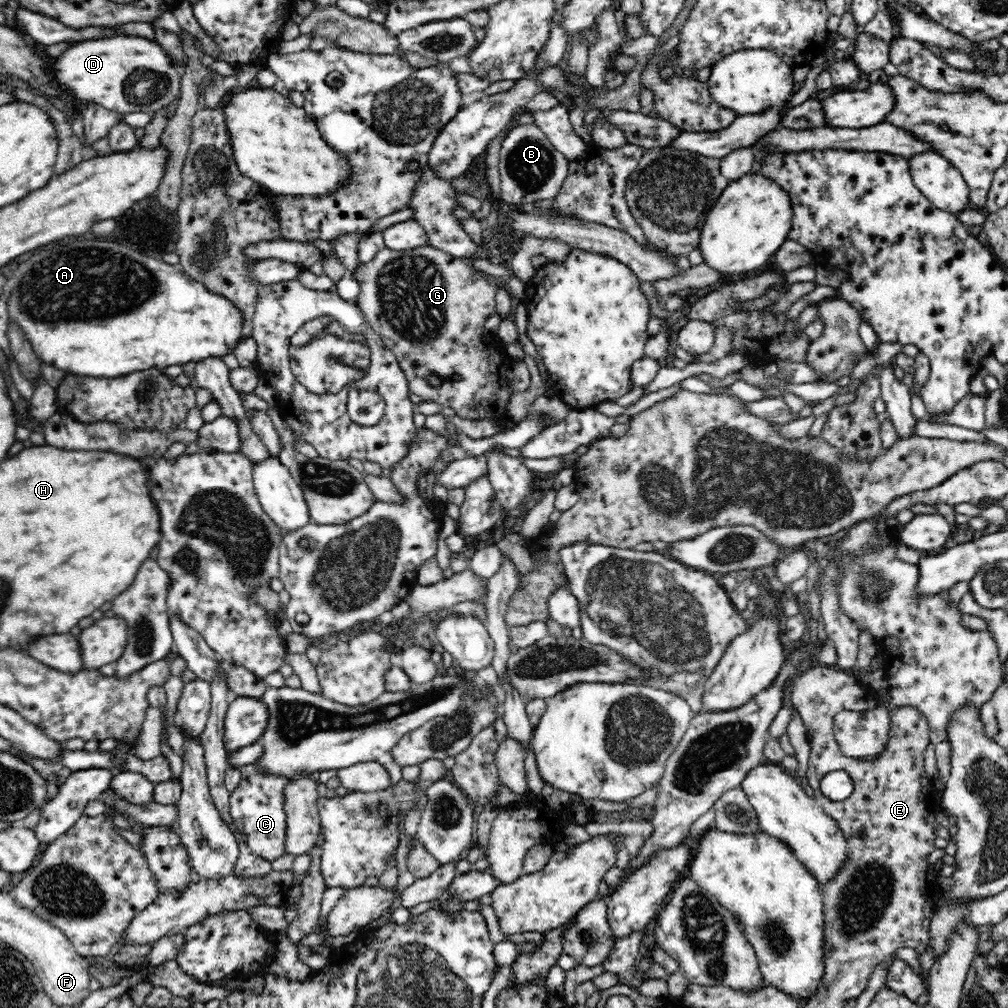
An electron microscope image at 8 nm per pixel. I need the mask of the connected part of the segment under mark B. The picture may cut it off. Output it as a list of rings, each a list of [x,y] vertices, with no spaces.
[[[535,124],[514,126],[500,149],[500,197],[507,203],[524,205],[554,199],[569,174],[570,162]]]

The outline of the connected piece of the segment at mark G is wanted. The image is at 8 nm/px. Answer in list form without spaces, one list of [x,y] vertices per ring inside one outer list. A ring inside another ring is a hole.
[[[422,246],[420,248],[414,248],[412,250],[396,251],[388,248],[378,252],[376,256],[365,264],[362,264],[360,268],[353,274],[353,277],[359,283],[359,295],[356,298],[356,303],[360,307],[360,310],[364,313],[366,320],[377,334],[380,334],[383,344],[386,349],[390,349],[394,353],[394,357],[398,359],[398,364],[402,373],[405,375],[406,381],[408,382],[408,388],[412,393],[420,396],[421,400],[426,402],[437,402],[442,407],[452,408],[455,414],[464,420],[480,420],[488,418],[493,420],[499,426],[506,425],[506,414],[511,396],[514,392],[508,389],[510,381],[510,371],[513,366],[512,360],[507,357],[506,351],[502,349],[500,341],[491,337],[487,334],[486,328],[484,328],[484,322],[490,314],[496,312],[496,290],[501,286],[504,286],[504,282],[500,283],[500,277],[484,277],[480,275],[473,267],[473,261],[469,258],[456,258],[446,252],[433,248],[432,246]],[[431,373],[436,373],[440,377],[444,377],[444,384],[442,384],[439,390],[432,390],[428,383],[428,376]]]

